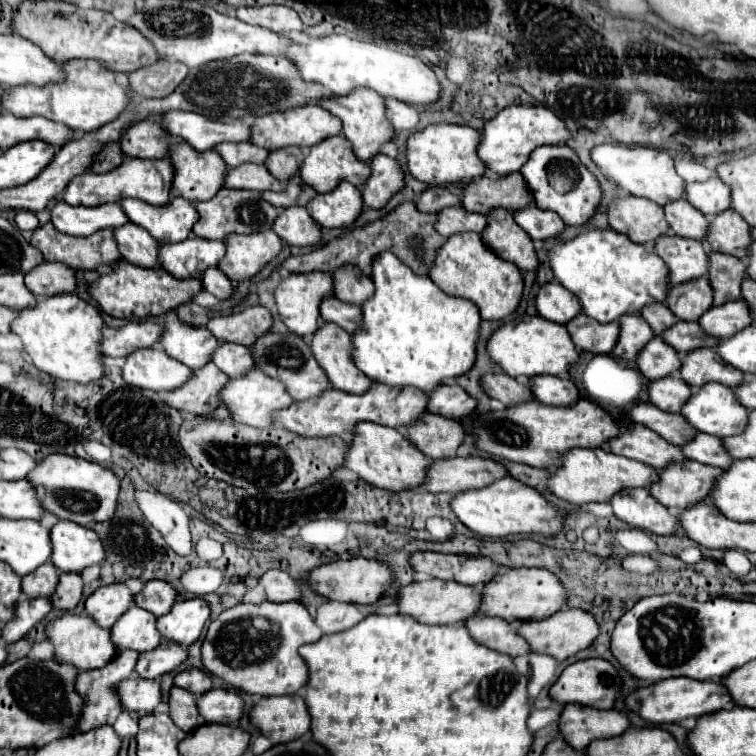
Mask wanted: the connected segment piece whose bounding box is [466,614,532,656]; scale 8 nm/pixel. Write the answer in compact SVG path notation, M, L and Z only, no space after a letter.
M478 614L466 626L472 638L476 638L478 642L488 642L488 646L492 646L494 650L500 650L502 654L510 654L510 656L530 656L532 654L528 642L504 618L492 618L486 614Z

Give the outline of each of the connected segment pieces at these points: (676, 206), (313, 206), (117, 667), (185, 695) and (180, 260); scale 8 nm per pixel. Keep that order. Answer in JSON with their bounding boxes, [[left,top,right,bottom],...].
[[664,198,708,240],[306,182,364,228],[76,650,138,732],[170,688,202,730],[158,234,224,278]]

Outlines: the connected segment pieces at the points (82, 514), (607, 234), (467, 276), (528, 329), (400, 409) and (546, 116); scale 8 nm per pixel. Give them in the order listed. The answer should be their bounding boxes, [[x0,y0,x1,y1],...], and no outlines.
[[30,454,120,526],[548,228,668,322],[428,232,522,320],[486,316,578,378],[272,382,426,436],[478,106,568,174]]

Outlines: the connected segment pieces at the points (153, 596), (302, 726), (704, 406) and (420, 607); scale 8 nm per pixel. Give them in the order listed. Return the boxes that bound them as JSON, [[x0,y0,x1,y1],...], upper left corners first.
[[136,580,178,616],[250,696,310,742],[680,382,748,438],[398,580,482,624]]

